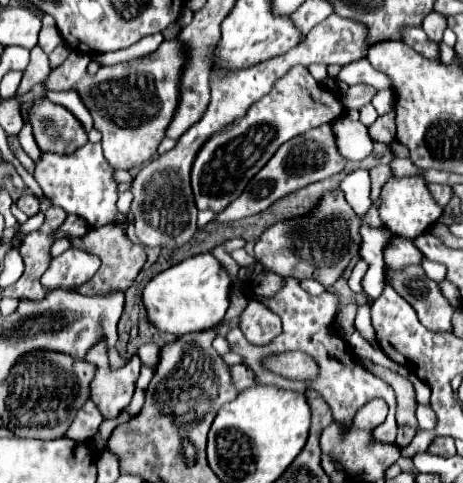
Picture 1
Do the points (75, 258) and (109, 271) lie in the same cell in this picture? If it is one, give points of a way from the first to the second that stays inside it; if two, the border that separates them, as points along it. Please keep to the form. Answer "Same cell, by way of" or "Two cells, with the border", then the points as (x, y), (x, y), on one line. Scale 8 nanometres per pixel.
Two cells, with the border (72, 246), (82, 249), (84, 252), (89, 252), (91, 255), (99, 256), (101, 260), (100, 267), (95, 275), (93, 275), (93, 278), (78, 290)

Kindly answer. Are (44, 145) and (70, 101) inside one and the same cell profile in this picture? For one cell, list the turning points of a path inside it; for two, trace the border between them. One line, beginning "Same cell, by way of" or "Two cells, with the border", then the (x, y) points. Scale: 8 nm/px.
Two cells, with the border (45, 96), (49, 101), (62, 105), (67, 111), (70, 111), (79, 120), (79, 123), (81, 123), (83, 129), (88, 134)

